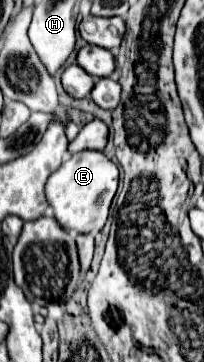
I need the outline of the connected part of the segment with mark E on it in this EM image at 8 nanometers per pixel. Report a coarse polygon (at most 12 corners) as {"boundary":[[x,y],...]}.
{"boundary":[[82,151],[46,181],[62,229],[106,225],[118,167]]}

